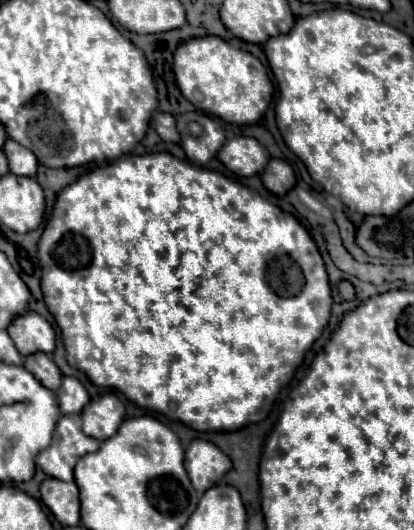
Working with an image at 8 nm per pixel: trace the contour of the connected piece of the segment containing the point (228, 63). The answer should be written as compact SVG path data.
M218 36L190 38L180 44L174 54L174 74L186 100L190 100L196 108L232 124L258 122L264 116L274 92L272 80L262 62L250 52L232 48Z

